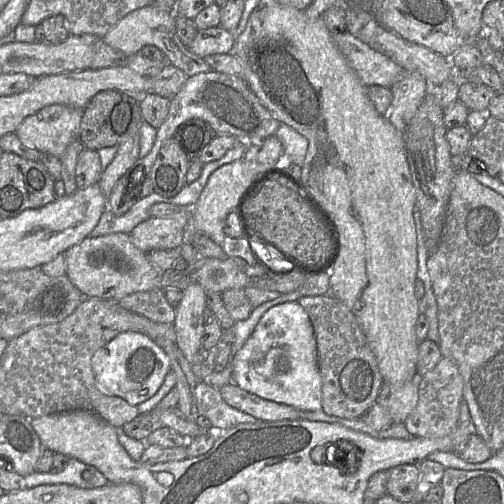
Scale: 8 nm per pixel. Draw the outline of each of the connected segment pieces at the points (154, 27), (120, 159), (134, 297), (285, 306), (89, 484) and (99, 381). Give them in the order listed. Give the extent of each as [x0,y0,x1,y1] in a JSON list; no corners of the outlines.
[[103,5,211,77],[97,130,140,198],[118,288,176,324],[232,301,322,411],[24,458,109,489],[91,331,171,406]]

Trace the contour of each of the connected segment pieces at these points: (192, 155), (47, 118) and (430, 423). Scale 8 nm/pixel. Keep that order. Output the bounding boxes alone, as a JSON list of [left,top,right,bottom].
[[174,118,218,166],[15,104,84,158],[404,357,462,437]]

